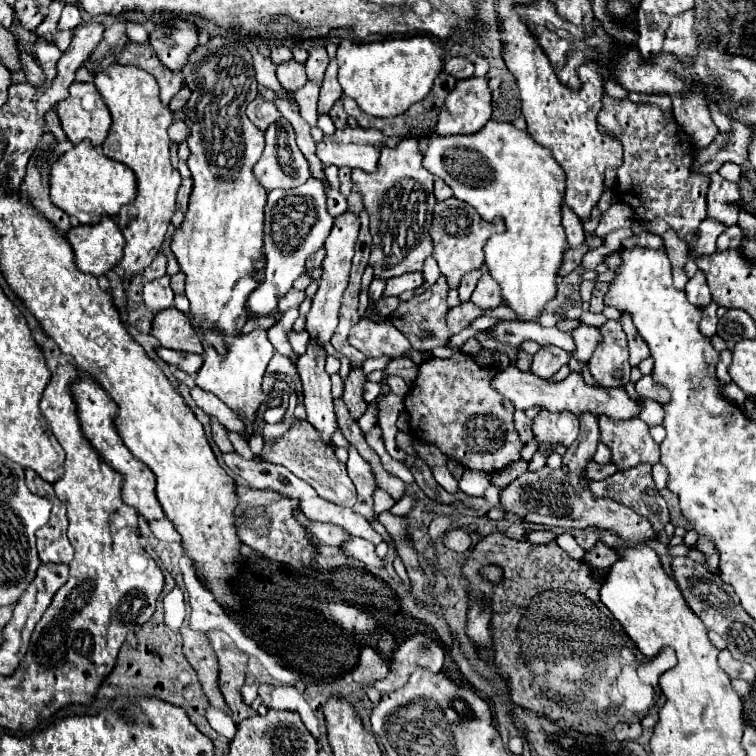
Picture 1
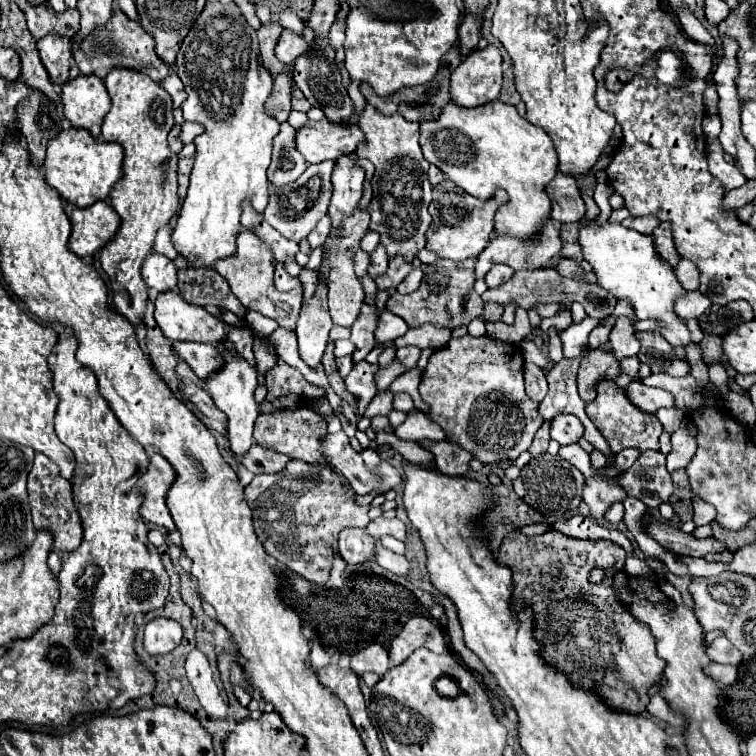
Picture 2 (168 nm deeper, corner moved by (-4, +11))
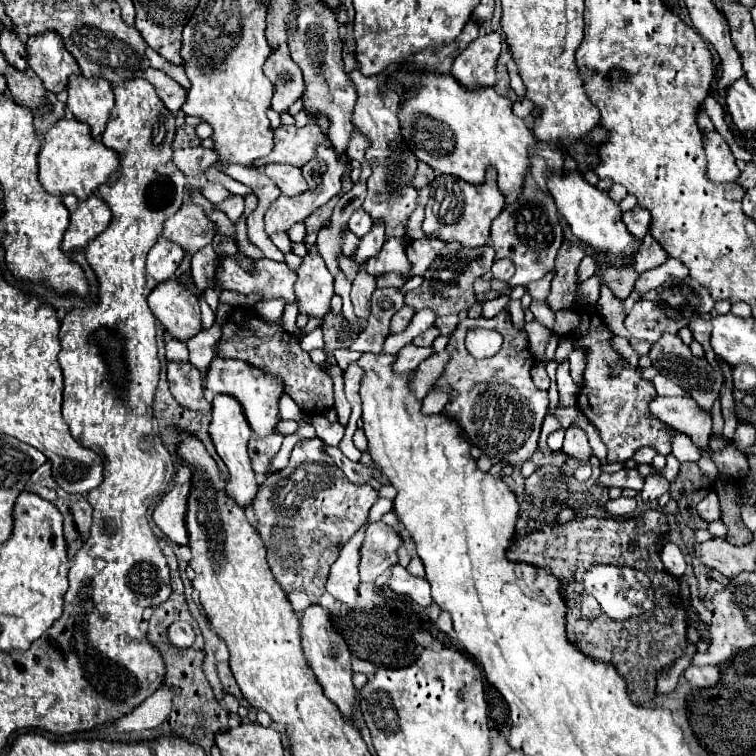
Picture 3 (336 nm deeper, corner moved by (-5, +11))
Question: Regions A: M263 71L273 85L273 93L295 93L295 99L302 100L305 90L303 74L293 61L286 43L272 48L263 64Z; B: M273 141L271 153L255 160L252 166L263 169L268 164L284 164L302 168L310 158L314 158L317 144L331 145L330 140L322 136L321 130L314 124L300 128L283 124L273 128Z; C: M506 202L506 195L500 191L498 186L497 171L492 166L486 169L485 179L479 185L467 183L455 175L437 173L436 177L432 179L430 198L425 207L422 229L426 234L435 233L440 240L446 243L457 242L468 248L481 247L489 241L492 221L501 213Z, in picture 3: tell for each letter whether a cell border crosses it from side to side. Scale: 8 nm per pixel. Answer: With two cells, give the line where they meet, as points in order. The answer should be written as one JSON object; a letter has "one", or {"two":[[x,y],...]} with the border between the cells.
{"A":"one","B":"one","C":"one"}

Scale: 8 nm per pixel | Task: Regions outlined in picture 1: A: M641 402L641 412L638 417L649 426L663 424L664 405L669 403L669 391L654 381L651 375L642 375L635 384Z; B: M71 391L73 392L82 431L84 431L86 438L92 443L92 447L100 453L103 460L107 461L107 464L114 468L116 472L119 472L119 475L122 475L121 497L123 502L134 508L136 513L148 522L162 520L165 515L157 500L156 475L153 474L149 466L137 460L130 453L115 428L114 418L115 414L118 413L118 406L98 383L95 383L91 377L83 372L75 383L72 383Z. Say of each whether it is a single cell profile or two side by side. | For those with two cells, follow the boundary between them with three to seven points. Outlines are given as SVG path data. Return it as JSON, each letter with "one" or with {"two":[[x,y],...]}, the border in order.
{"A":{"two":[[639,397],[654,399],[662,406]]},"B":"one"}

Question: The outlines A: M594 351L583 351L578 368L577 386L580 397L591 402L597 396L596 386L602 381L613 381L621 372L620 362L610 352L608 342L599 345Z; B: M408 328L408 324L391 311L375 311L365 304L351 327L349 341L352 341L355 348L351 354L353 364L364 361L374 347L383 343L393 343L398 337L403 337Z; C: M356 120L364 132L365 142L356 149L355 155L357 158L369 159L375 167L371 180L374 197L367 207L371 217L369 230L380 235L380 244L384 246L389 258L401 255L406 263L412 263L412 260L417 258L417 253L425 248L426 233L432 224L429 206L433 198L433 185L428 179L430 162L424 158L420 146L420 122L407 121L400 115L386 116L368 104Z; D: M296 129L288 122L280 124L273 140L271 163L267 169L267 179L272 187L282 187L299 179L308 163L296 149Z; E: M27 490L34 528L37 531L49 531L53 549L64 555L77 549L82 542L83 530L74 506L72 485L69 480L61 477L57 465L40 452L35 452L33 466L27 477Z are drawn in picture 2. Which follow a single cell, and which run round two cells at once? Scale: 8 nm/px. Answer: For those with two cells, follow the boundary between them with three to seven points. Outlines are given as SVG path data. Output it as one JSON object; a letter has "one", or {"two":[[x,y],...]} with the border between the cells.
{"A":"one","B":{"two":[[380,311],[376,317],[373,331],[373,337],[377,345]]},"C":"one","D":"one","E":"one"}

